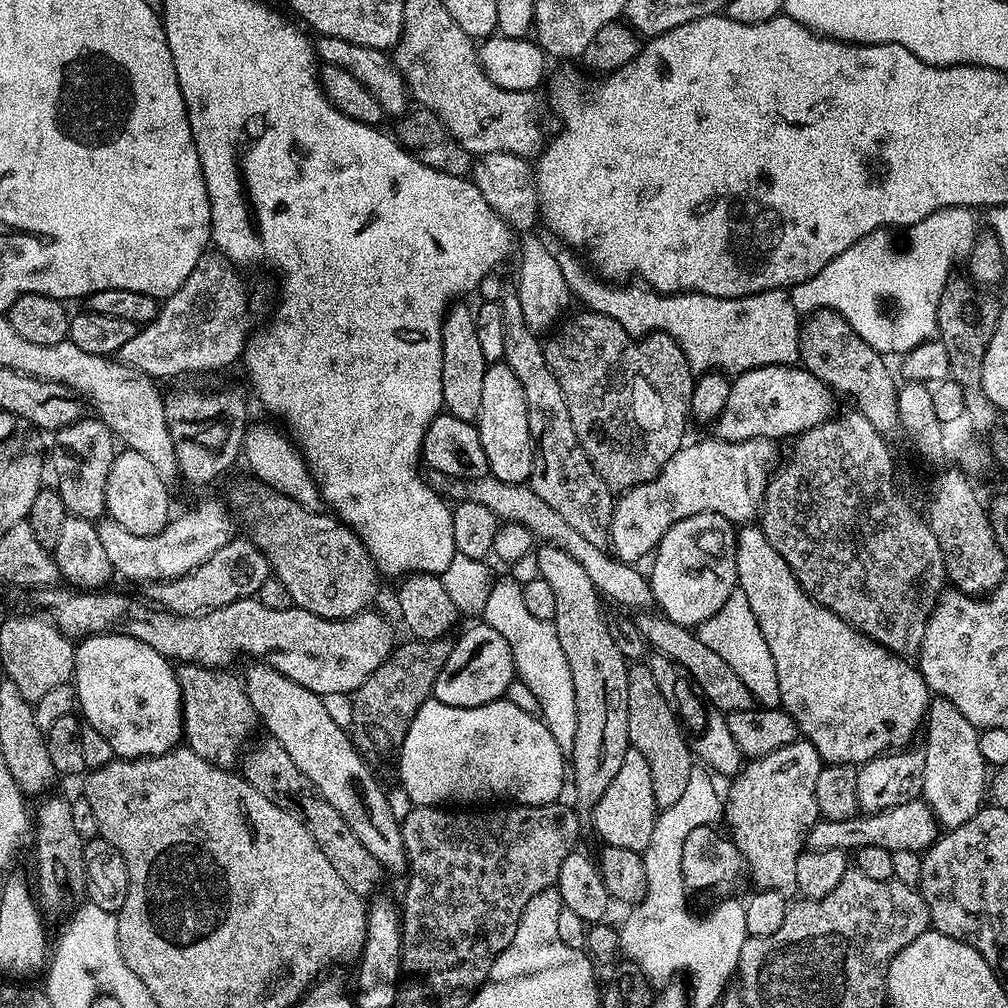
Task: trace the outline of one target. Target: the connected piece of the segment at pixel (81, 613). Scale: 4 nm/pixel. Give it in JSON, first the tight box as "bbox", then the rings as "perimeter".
{"bbox":[35,586,398,698],"perimeter":[[[53,586],[35,593],[36,600],[41,604],[43,611],[46,613],[49,620],[55,624],[58,630],[62,630],[62,634],[66,634],[66,638],[73,642],[85,640],[87,636],[105,636],[107,632],[110,634],[118,634],[119,636],[129,636],[138,642],[146,642],[146,646],[150,646],[154,650],[158,650],[158,654],[167,656],[173,662],[183,662],[185,664],[201,664],[207,668],[224,668],[231,662],[235,656],[252,656],[253,661],[270,666],[274,670],[278,670],[278,674],[286,674],[286,678],[292,679],[299,686],[304,686],[306,690],[312,691],[314,694],[323,698],[331,698],[330,696],[340,696],[357,692],[362,686],[362,682],[366,682],[366,678],[373,674],[374,670],[378,670],[382,666],[382,662],[386,662],[388,657],[392,655],[393,648],[397,647],[398,639],[396,640],[396,632],[392,629],[392,624],[384,616],[379,616],[376,610],[365,610],[358,613],[357,616],[350,616],[346,620],[327,620],[318,614],[310,614],[310,610],[302,610],[295,606],[287,606],[288,608],[271,608],[268,604],[263,604],[260,598],[249,598],[247,600],[239,600],[238,602],[230,602],[221,608],[211,608],[208,612],[198,612],[194,616],[179,616],[173,612],[162,612],[155,606],[149,606],[147,603],[141,602],[139,599],[131,600],[128,596],[122,596],[116,592],[108,592],[109,590],[71,590],[69,587]]]}

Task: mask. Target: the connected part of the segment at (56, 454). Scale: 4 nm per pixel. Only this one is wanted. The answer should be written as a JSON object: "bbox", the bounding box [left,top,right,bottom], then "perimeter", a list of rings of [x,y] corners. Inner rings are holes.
{"bbox":[50,418,118,522],"perimeter":[[[82,418],[70,426],[55,429],[50,472],[56,475],[54,487],[62,498],[65,513],[96,522],[106,512],[106,478],[110,478],[110,466],[116,457],[118,444],[99,418],[88,419]]]}

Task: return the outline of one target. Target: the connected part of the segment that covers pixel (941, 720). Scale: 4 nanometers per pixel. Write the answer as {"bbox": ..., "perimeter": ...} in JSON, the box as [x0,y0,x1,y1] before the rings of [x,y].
{"bbox":[922,695,990,830],"perimeter":[[[933,695],[928,702],[923,736],[924,791],[922,798],[936,815],[936,823],[941,829],[951,830],[962,826],[970,822],[974,814],[980,812],[986,800],[986,781],[989,779],[990,772],[978,750],[979,731],[973,724],[966,722],[966,717],[960,713],[958,706],[954,706],[954,702],[950,702],[945,696]]]}

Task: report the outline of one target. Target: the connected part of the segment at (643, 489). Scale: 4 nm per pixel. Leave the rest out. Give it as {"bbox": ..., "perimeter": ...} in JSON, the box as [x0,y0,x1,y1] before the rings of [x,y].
{"bbox":[608,440,777,565],"perimeter":[[[700,440],[697,444],[685,443],[672,455],[670,462],[662,466],[662,470],[648,482],[628,489],[615,501],[612,510],[612,521],[608,531],[611,551],[615,559],[635,565],[644,555],[655,549],[660,539],[682,518],[690,518],[703,512],[717,512],[731,520],[733,525],[744,526],[757,519],[760,505],[764,502],[764,491],[768,485],[768,477],[777,463],[777,445],[770,440]]]}

